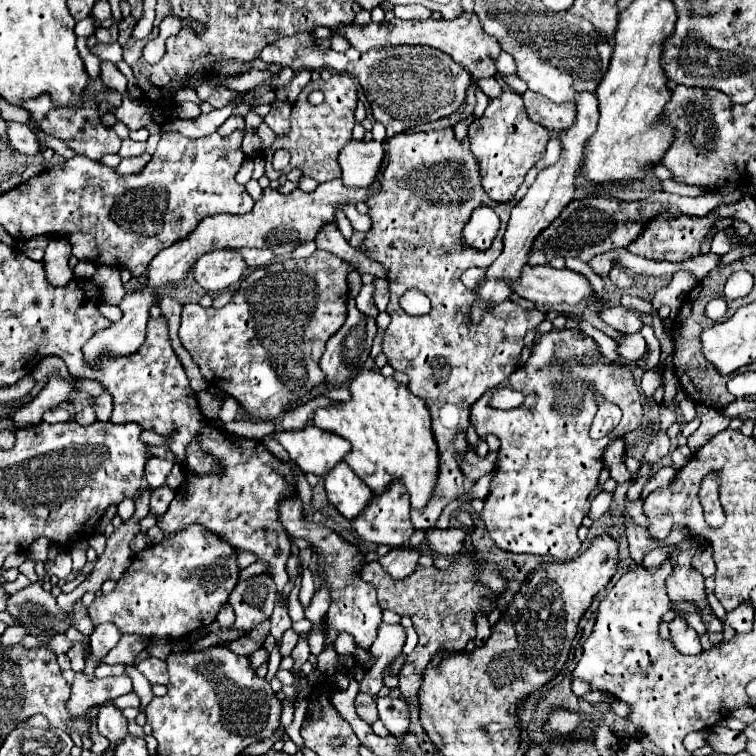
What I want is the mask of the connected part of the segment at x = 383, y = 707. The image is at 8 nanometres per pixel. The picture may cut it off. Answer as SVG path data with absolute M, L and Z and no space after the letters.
M384 696L384 698L376 698L376 704L378 704L380 720L390 730L390 734L398 740L404 740L404 736L410 730L410 712L406 700Z

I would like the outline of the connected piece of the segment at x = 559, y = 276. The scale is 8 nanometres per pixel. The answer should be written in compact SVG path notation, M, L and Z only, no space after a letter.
M524 266L516 292L526 300L536 302L538 308L558 304L576 306L596 294L584 274L568 268L556 270L552 266Z

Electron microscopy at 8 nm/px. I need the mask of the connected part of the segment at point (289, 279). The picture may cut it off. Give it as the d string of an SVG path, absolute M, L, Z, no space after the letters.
M316 250L308 260L286 260L282 266L284 272L280 272L280 276L272 276L272 264L252 270L240 282L234 298L224 308L202 308L200 304L186 304L182 310L180 338L184 348L200 366L202 376L224 394L236 398L240 406L256 420L278 418L286 406L324 382L318 360L328 338L334 336L346 320L346 274L354 270L350 264L344 264L344 260L320 250Z

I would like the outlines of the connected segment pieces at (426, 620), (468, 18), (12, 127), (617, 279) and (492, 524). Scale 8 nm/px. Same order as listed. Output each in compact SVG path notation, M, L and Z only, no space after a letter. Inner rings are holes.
M460 554L450 558L452 562L458 562L446 570L438 568L422 568L418 566L414 574L406 576L404 580L390 580L390 576L380 568L378 562L368 562L362 568L362 578L370 584L374 584L378 592L378 604L382 610L394 610L400 616L410 616L414 630L418 632L420 640L412 654L408 654L404 668L400 670L400 690L404 698L414 698L418 694L422 674L432 660L432 656L440 650L446 652L462 652L470 638L476 636L474 628L474 614L476 610L490 610L490 604L496 600L496 594L504 590L504 580L498 574L498 568L492 564L480 564L474 566L470 560L470 554ZM492 578L500 578L498 582ZM486 596L490 600L486 600Z
M464 14L456 20L400 20L394 18L392 22L382 22L382 24L368 24L364 28L354 26L354 24L346 24L338 28L340 34L344 34L348 38L348 42L360 50L360 52L368 52L372 48L384 48L384 46L400 46L400 44L408 44L408 46L430 46L436 50L446 52L454 62L458 62L462 68L466 68L470 72L470 76L474 80L478 78L488 78L494 76L494 64L496 64L496 56L500 54L500 42L486 34L482 30L482 24L478 20L476 14Z
M16 122L8 124L8 140L10 140L12 148L18 150L20 154L38 154L40 152L40 144L26 124L16 124Z
M614 260L614 262L612 262L612 270L610 270L610 274L608 274L608 276L610 276L610 280L612 280L618 288L630 288L630 286L634 284L634 278L626 272L626 268L622 268L622 266L620 266L620 262L618 262L618 260Z
M564 328L564 330L550 330L548 334L540 336L538 344L532 348L532 354L524 368L516 370L506 382L508 388L514 388L524 394L524 402L512 410L496 410L490 406L494 390L488 390L474 406L472 406L472 426L476 428L480 440L488 434L500 438L498 460L494 464L494 478L490 482L490 492L484 500L484 510L480 518L484 520L490 538L496 542L498 548L516 552L516 554L540 554L552 556L554 560L570 560L576 556L580 548L580 540L576 536L582 518L588 514L588 494L596 488L598 474L604 468L604 450L614 438L622 438L624 434L642 426L642 392L636 388L634 376L630 368L608 362L596 344L594 338L586 336L580 328ZM596 394L604 400L622 408L624 416L620 424L604 436L602 440L592 440L588 430L592 426L594 414L598 410Z

